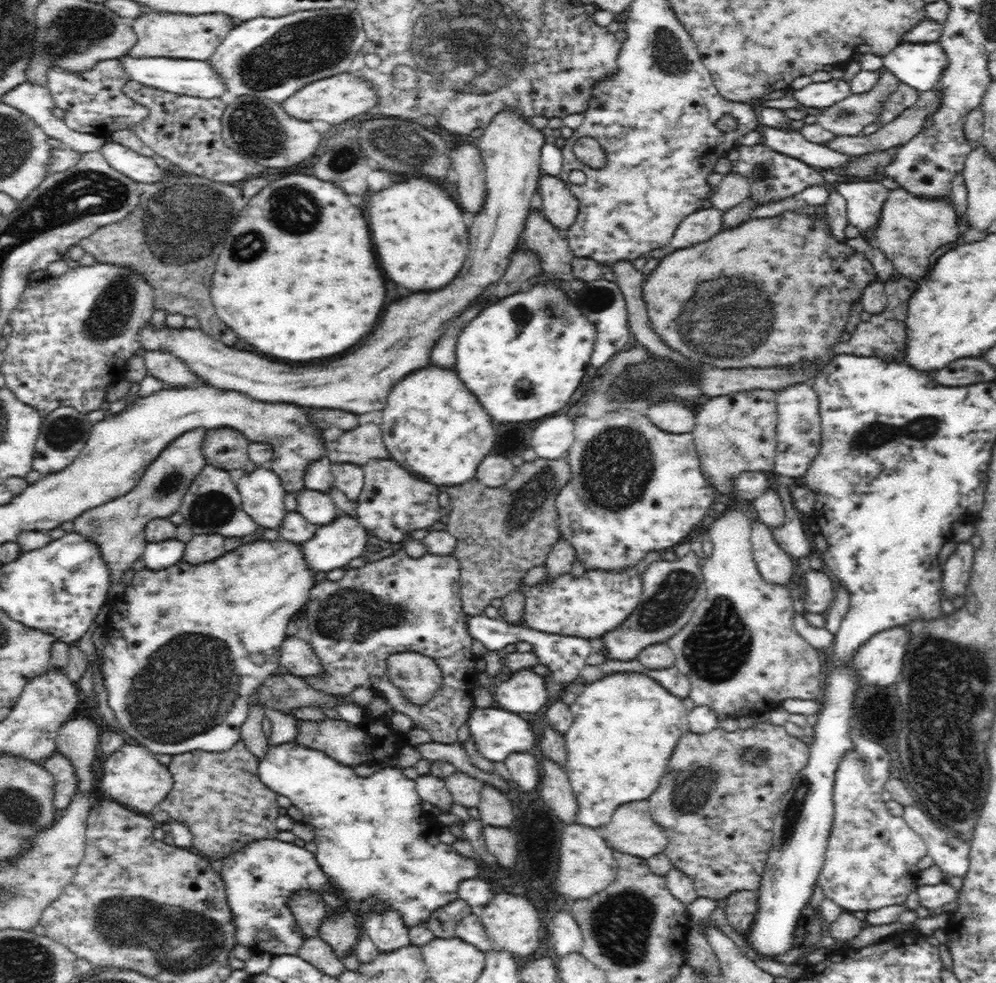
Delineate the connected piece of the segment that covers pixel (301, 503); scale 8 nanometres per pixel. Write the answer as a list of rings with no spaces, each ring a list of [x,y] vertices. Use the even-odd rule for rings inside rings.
[[[301,489],[297,496],[297,510],[306,521],[322,526],[340,516],[340,510],[330,499],[328,492]]]

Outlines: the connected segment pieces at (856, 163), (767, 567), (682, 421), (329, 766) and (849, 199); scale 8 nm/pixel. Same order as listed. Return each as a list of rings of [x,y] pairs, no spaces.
[[[900,145],[883,151],[861,154],[860,156],[852,157],[851,161],[843,167],[827,168],[827,170],[834,172],[837,176],[866,178],[866,176],[872,176],[878,168],[884,168],[886,164],[890,164],[894,160],[898,148],[900,148]]]
[[[761,520],[751,522],[753,559],[761,577],[768,584],[789,584],[795,574],[795,558],[776,544],[772,526]]]
[[[658,402],[648,408],[647,417],[656,427],[671,433],[690,433],[695,427],[694,409],[684,402]]]
[[[288,742],[285,744],[280,744],[274,747],[270,747],[266,756],[259,759],[259,778],[265,786],[268,786],[277,795],[285,796],[290,799],[292,805],[296,806],[300,812],[303,814],[303,822],[307,822],[312,825],[315,837],[313,842],[316,844],[316,863],[320,865],[322,872],[329,878],[329,883],[333,888],[339,889],[339,894],[341,894],[341,899],[344,900],[344,910],[346,913],[336,913],[334,916],[326,917],[319,926],[318,936],[330,944],[330,948],[337,954],[337,957],[342,959],[347,954],[350,954],[352,950],[355,950],[356,942],[358,942],[358,936],[364,932],[361,928],[360,921],[358,921],[358,916],[362,912],[368,912],[368,910],[375,910],[375,912],[384,912],[388,908],[393,908],[396,912],[400,913],[403,917],[405,925],[409,928],[412,926],[418,926],[418,924],[428,923],[430,915],[438,908],[444,907],[450,902],[458,899],[458,884],[462,882],[463,879],[476,878],[478,877],[478,872],[480,869],[479,860],[472,858],[464,858],[460,856],[452,845],[440,844],[440,840],[436,836],[430,836],[426,834],[426,830],[422,828],[422,799],[417,794],[416,784],[414,780],[410,780],[402,773],[402,770],[397,767],[386,767],[375,772],[367,778],[362,778],[358,774],[354,773],[352,767],[347,765],[342,765],[336,760],[333,760],[330,756],[324,755],[324,753],[316,751],[315,749],[305,748],[303,745],[298,745],[294,742]]]
[[[858,181],[844,182],[838,185],[837,190],[846,199],[849,224],[860,232],[870,232],[878,226],[882,208],[888,198],[888,188],[881,182]]]

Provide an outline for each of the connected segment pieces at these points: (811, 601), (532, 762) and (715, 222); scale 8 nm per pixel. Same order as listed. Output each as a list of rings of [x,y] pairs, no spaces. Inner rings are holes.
[[[810,569],[805,577],[804,586],[807,586],[807,593],[801,596],[805,601],[805,611],[822,614],[830,608],[830,604],[835,598],[836,587],[834,586],[834,580],[825,570]]]
[[[528,752],[511,753],[503,761],[511,774],[511,784],[522,793],[536,791],[541,782],[539,763]]]
[[[714,207],[692,212],[680,221],[674,237],[669,242],[670,246],[674,250],[688,249],[717,236],[724,229],[722,228],[722,214],[722,211]]]

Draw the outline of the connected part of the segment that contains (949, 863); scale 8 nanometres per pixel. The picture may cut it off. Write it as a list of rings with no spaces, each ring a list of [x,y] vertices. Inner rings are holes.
[[[903,805],[903,814],[901,817],[906,821],[906,824],[908,824],[910,828],[913,828],[926,841],[928,856],[932,857],[936,866],[940,868],[940,872],[944,874],[944,883],[946,883],[945,876],[963,877],[965,875],[965,872],[969,867],[969,842],[958,839],[958,836],[956,836],[956,832],[952,829],[942,828],[941,826],[938,826],[928,815],[928,813],[919,805]]]

